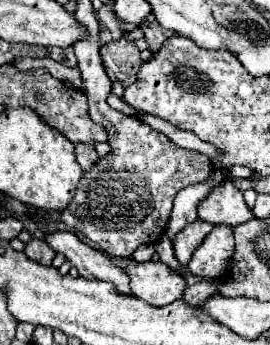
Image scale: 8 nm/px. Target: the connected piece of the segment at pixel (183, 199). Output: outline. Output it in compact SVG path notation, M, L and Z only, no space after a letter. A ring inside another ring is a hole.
M214 169L214 173L208 175L208 181L196 183L196 185L188 185L184 187L176 197L174 197L174 209L170 215L170 223L168 223L168 237L172 239L180 229L184 229L184 225L188 225L190 221L198 219L198 203L202 199L206 199L210 195L210 191L220 185L220 181L224 179L222 171Z

